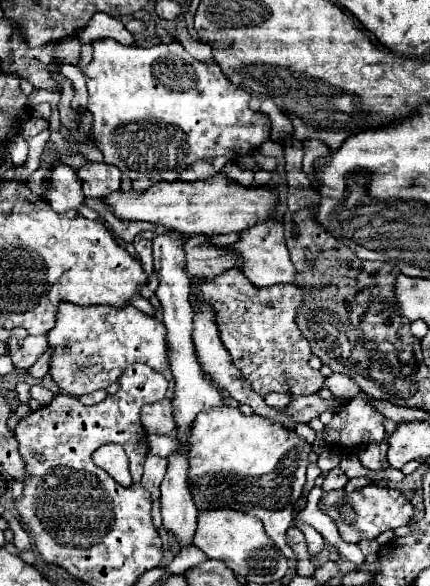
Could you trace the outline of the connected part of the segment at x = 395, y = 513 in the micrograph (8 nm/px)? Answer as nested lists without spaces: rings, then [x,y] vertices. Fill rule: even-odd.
[[[365,485],[361,487],[361,491],[353,491],[353,493],[343,493],[339,491],[329,491],[321,497],[319,507],[331,515],[337,521],[339,527],[339,535],[343,537],[343,541],[347,543],[359,543],[361,539],[375,539],[385,531],[393,531],[401,525],[407,525],[409,519],[413,517],[413,505],[395,489],[387,489],[387,487],[377,487],[377,485]],[[339,503],[349,505],[355,513],[353,521],[345,521],[341,519],[341,511],[339,511]]]

